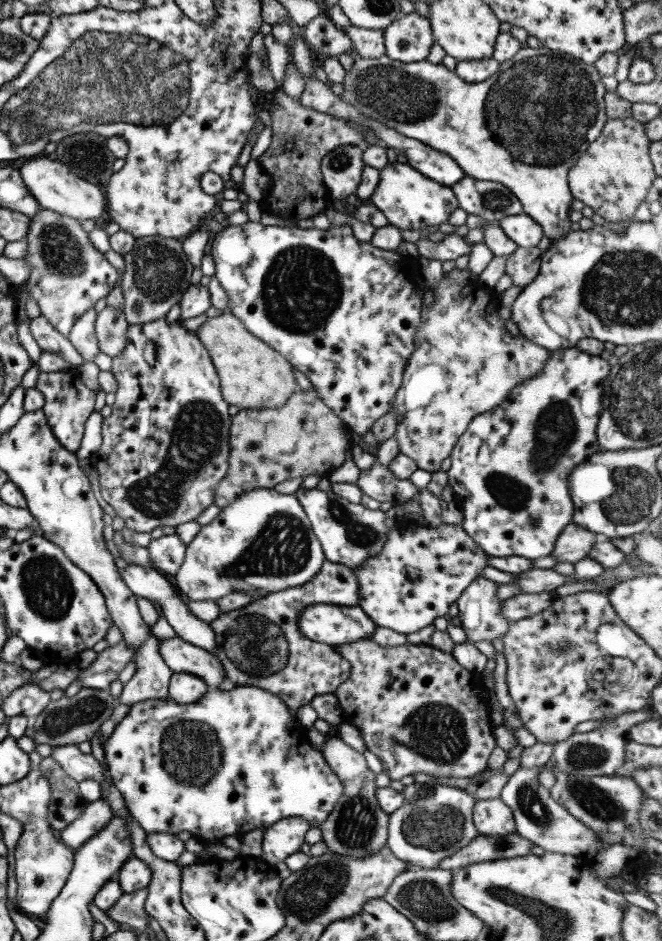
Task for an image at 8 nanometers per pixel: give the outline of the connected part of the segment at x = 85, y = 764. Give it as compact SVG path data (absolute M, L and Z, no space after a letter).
M58 745L52 747L50 757L59 764L66 776L73 778L77 783L88 779L97 782L100 787L100 799L109 793L106 770L90 754L81 754L75 745Z

